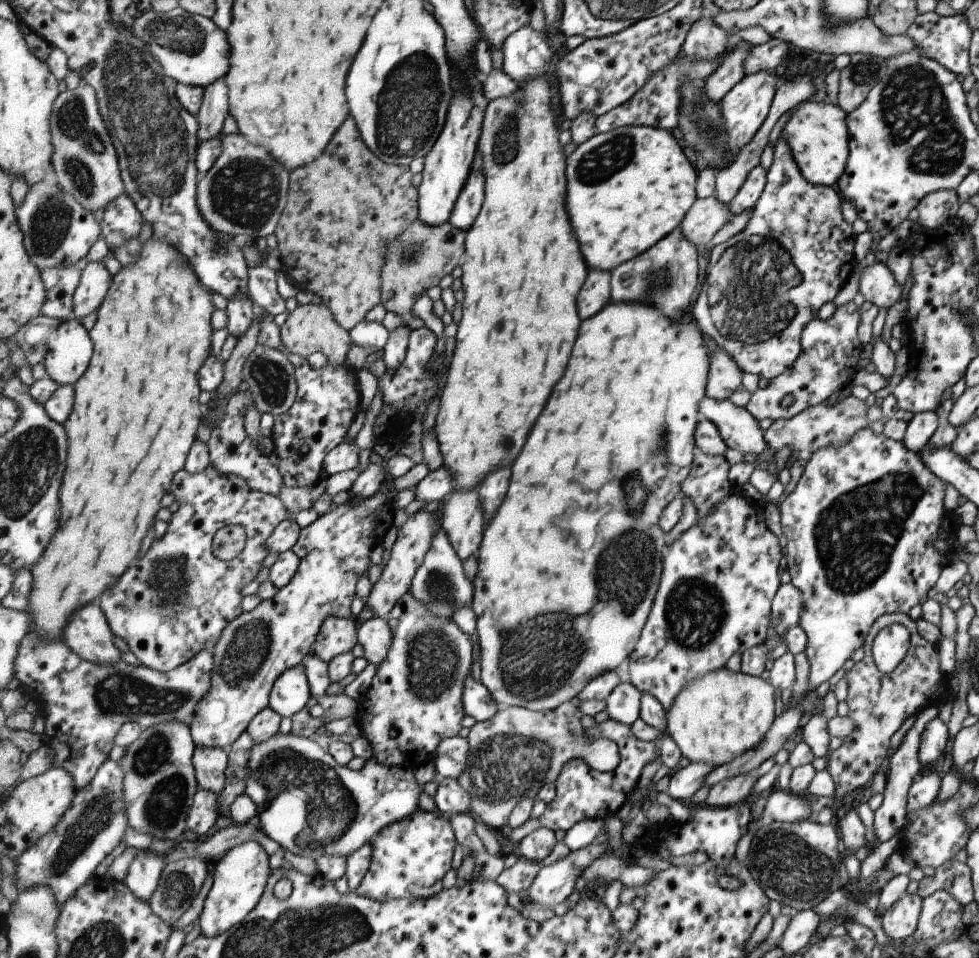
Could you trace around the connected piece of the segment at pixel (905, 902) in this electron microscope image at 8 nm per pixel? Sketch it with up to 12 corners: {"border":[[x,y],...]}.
{"border":[[900,896],[882,914],[882,929],[901,942],[915,930],[922,898]]}

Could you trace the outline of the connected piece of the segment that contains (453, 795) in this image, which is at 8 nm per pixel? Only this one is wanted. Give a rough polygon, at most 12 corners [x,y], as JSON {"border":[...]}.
{"border":[[443,779],[433,798],[448,816],[470,812],[470,792],[458,779]]}

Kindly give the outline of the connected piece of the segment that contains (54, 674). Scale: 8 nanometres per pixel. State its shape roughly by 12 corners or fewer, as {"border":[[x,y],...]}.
{"border":[[28,633],[16,678],[84,789],[126,722],[191,726],[214,653],[169,672]]}

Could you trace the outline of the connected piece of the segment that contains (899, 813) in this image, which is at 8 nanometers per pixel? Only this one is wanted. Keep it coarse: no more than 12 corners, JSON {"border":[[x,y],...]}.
{"border":[[937,705],[921,710],[885,760],[885,782],[872,827],[893,836],[908,788],[921,771],[921,731]]}

